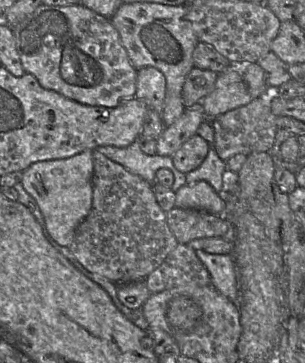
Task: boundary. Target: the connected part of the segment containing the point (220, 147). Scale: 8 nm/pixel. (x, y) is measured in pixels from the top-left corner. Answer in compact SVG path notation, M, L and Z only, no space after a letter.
M270 97L252 99L248 104L225 112L211 120L214 129L212 148L218 156L227 161L236 154L250 155L258 152L268 152L274 145L276 136L276 120L271 112Z

